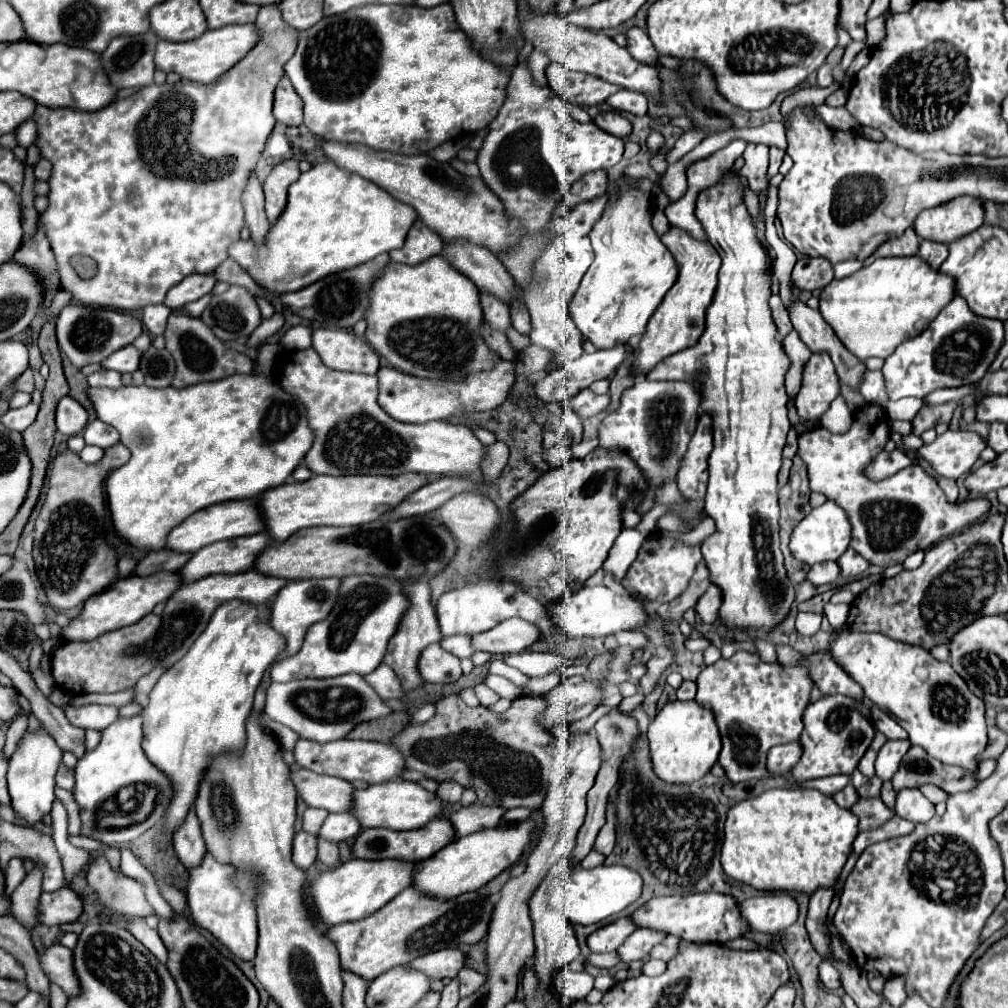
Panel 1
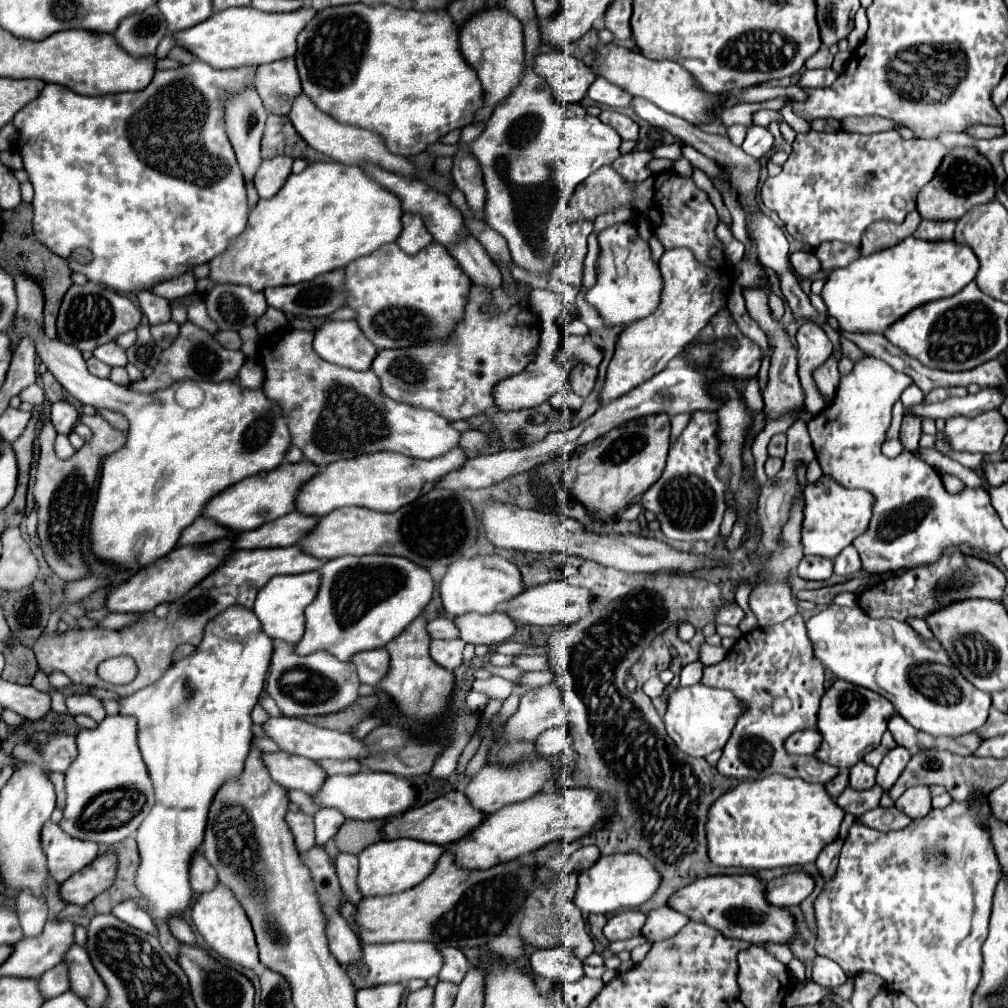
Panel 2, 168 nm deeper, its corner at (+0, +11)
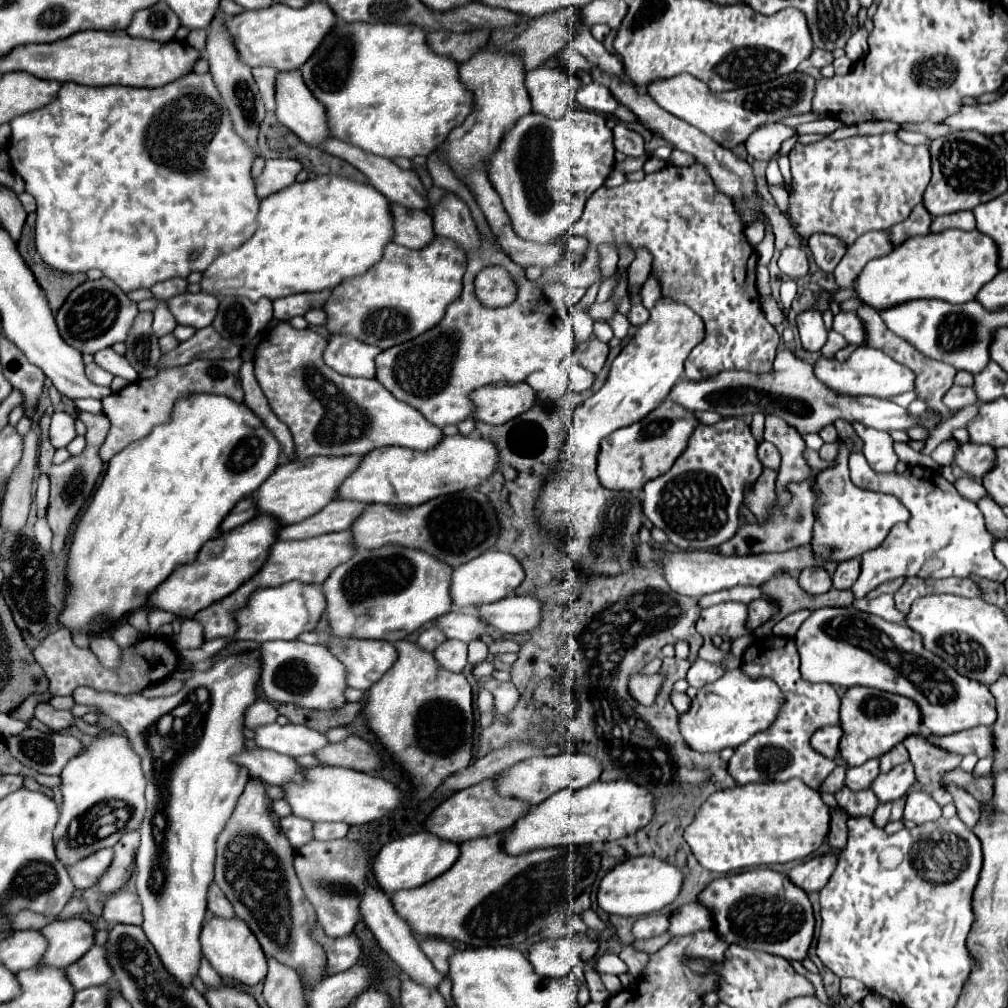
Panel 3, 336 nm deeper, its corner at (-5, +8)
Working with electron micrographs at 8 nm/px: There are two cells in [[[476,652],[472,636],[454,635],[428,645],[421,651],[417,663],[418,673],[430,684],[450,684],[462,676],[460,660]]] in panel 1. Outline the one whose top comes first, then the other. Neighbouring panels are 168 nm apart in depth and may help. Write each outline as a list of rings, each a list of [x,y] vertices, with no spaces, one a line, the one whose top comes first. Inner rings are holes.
[[[454,635],[441,639],[441,647],[445,651],[456,655],[460,660],[470,658],[476,652],[474,644],[472,644],[472,636]]]
[[[441,642],[428,645],[421,651],[417,663],[418,673],[430,684],[450,684],[462,676],[460,659],[441,647]]]

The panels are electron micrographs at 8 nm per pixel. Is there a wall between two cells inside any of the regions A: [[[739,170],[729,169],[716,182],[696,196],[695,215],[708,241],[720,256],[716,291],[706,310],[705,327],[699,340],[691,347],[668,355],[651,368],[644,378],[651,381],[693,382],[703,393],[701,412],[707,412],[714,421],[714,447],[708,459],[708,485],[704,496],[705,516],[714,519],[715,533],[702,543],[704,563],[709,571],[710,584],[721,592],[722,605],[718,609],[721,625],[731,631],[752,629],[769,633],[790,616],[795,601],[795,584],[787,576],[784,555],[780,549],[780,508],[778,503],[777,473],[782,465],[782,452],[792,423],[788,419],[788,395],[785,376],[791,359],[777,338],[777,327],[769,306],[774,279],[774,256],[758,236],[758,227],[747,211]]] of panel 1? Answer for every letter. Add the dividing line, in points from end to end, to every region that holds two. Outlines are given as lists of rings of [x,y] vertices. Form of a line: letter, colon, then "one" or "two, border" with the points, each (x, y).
A: one

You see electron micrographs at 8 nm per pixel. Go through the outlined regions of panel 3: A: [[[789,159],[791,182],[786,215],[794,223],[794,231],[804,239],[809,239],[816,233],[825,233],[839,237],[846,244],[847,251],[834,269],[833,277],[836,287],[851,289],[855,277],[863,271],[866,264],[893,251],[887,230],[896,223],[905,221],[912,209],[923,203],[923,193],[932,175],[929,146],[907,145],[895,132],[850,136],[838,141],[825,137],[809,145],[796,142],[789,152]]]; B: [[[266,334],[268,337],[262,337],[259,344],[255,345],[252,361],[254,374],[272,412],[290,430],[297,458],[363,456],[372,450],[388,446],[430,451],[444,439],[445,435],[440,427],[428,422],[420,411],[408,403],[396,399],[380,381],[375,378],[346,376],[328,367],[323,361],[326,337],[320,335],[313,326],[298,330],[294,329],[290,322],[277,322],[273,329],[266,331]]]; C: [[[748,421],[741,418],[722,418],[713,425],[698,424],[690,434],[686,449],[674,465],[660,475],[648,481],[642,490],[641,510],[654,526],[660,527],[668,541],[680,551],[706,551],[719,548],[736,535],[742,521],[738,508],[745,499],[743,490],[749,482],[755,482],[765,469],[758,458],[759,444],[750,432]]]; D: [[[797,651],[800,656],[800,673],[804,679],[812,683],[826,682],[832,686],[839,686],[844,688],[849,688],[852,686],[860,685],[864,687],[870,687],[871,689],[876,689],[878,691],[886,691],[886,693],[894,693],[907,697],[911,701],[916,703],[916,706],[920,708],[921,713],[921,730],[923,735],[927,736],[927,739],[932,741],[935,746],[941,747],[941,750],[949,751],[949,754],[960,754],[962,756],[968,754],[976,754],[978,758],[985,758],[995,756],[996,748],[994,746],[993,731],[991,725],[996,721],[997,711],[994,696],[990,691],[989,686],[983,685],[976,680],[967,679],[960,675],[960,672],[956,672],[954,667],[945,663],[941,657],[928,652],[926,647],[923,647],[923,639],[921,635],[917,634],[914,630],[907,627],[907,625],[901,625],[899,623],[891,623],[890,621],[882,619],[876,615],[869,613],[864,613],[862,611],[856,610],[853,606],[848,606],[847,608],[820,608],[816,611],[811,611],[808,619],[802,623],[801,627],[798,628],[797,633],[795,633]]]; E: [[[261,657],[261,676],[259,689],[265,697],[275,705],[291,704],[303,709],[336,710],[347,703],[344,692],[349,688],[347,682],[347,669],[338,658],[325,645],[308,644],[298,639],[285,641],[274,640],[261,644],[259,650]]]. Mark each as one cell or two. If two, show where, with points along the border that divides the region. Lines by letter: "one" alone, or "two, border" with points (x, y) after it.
A: two, border (886, 230), (880, 229), (865, 232), (847, 246)
B: one
C: one
D: two, border (921, 726), (923, 725), (936, 737), (971, 728), (979, 724), (986, 724), (990, 727)
E: one

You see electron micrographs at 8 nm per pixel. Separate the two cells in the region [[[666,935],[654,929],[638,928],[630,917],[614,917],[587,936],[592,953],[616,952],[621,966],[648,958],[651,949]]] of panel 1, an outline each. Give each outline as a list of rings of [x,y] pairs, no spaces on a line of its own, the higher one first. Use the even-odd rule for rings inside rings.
[[[621,915],[614,917],[599,927],[596,931],[592,931],[587,936],[587,945],[592,953],[616,952],[616,949],[632,935],[638,927],[632,923],[630,917]]]
[[[637,928],[616,949],[621,966],[627,967],[632,961],[648,958],[651,949],[657,946],[666,935],[654,929]]]

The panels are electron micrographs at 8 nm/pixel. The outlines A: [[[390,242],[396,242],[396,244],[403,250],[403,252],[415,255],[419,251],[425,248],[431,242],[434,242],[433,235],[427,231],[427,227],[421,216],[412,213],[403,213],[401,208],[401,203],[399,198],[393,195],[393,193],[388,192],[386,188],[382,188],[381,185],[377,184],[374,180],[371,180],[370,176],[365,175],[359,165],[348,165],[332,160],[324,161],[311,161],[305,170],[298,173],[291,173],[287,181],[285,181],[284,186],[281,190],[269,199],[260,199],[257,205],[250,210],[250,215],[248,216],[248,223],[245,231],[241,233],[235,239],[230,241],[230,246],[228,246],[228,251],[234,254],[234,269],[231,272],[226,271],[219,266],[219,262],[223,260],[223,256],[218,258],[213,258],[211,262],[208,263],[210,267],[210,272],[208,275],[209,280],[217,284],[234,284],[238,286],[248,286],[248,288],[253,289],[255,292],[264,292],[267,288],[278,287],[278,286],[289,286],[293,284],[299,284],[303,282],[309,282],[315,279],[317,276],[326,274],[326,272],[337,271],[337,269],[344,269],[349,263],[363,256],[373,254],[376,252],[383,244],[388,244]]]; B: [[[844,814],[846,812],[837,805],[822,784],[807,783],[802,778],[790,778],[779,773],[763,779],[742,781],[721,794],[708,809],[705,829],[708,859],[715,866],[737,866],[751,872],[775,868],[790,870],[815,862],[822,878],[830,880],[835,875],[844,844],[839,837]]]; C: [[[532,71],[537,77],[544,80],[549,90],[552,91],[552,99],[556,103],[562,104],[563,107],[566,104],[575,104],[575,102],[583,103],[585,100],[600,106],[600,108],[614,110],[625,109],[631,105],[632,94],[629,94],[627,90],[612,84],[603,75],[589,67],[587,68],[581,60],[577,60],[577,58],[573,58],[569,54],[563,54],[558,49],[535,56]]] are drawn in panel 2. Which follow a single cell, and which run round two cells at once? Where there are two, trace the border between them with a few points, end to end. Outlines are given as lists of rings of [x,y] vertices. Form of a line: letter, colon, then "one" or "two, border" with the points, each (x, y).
A: two, border (404, 213), (400, 217), (401, 227), (396, 241)
B: two, border (838, 837), (832, 840), (818, 854), (816, 862)
C: two, border (596, 72), (594, 79), (585, 92), (586, 99)

